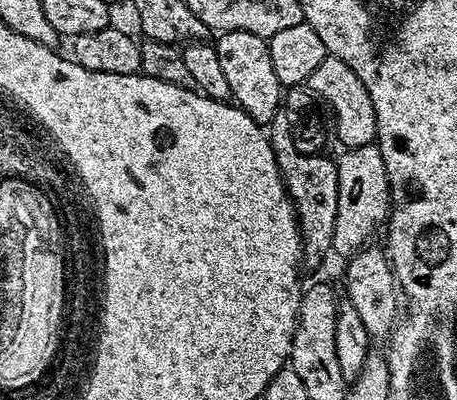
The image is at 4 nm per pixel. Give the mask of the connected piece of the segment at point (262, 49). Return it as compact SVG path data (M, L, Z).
M227 31L215 41L219 67L227 79L230 98L259 126L268 126L283 105L283 87L271 63L271 51L266 38L251 35L251 31Z

